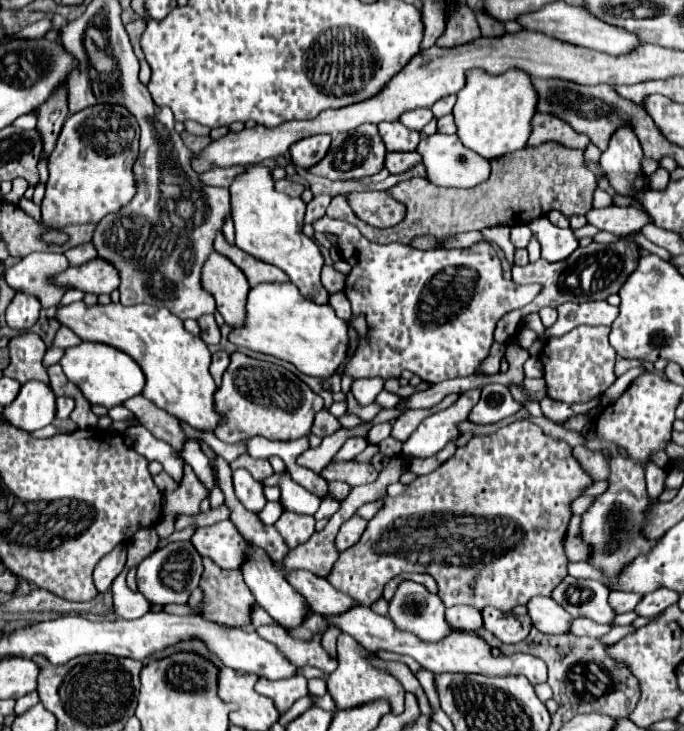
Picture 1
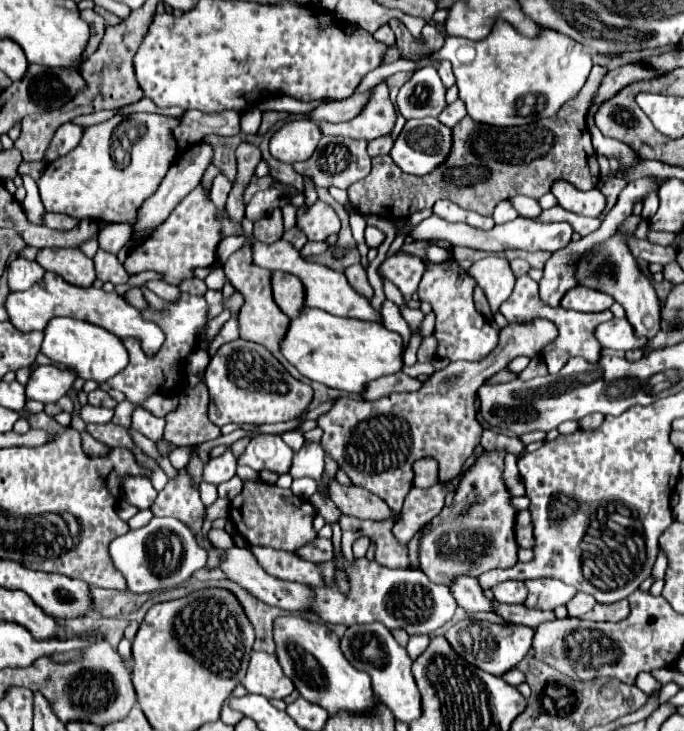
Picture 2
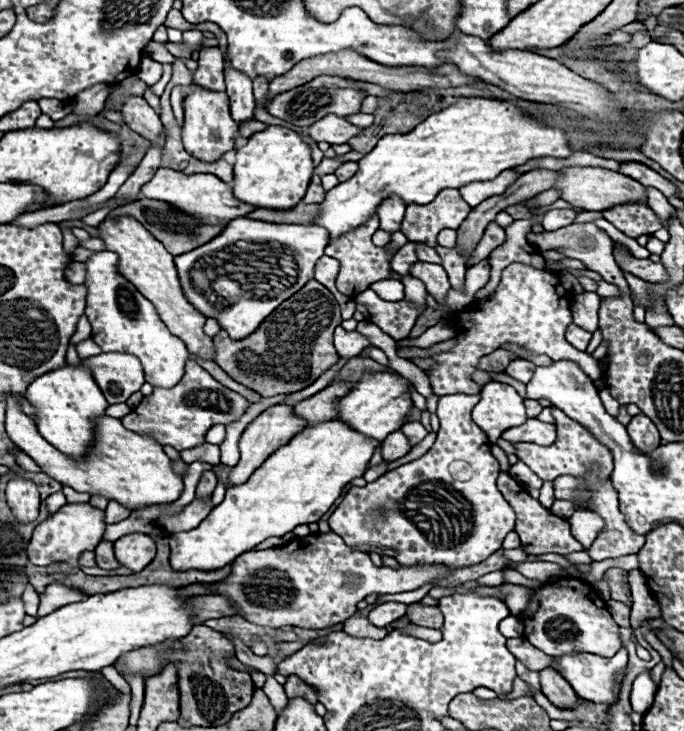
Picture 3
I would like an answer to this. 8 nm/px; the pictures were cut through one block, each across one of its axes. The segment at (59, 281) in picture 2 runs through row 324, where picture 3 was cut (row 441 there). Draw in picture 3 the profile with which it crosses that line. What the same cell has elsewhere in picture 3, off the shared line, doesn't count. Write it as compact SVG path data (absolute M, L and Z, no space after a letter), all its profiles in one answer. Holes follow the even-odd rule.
M8 398L6 410L6 432L10 440L20 446L30 458L34 458L42 470L58 480L60 484L72 486L76 492L98 494L108 500L116 500L128 510L140 510L150 504L170 504L178 500L184 490L182 478L174 474L172 460L164 454L162 444L152 436L142 436L138 432L126 430L120 420L102 416L96 420L96 446L82 462L74 462L56 448L52 448L36 430L36 424L20 410L20 404L14 398Z

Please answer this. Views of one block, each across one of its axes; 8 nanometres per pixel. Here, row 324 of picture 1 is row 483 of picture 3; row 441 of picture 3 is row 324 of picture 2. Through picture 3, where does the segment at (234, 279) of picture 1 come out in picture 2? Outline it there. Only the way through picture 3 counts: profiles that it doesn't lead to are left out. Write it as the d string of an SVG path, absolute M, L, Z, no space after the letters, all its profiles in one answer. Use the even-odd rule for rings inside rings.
M252 244L242 246L236 254L232 254L228 258L228 262L224 264L224 272L228 276L228 280L232 282L232 286L244 296L246 304L244 310L240 310L238 314L238 322L240 322L240 336L244 340L252 340L256 344L262 344L264 348L268 348L270 352L278 352L280 344L288 332L290 326L290 318L276 306L274 298L272 298L272 284L270 278L272 274L264 268L258 268L252 262Z

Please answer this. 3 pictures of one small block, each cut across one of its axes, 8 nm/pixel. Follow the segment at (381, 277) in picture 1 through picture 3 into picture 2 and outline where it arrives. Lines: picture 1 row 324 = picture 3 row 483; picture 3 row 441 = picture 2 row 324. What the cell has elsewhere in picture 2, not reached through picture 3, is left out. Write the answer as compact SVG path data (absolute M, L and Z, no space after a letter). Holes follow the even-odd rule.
M454 262L430 266L418 286L420 300L428 300L436 312L436 338L438 338L438 358L456 360L480 360L488 356L498 342L498 330L488 324L488 320L476 312L472 302L472 290L476 282Z

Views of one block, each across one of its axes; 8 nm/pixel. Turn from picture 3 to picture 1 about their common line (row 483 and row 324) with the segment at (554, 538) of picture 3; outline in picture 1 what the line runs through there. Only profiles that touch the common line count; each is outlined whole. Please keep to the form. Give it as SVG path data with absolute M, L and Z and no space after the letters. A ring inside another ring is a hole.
M622 238L622 240L616 240L612 244L592 242L586 248L578 246L566 260L560 260L560 262L546 262L540 258L534 264L514 266L512 268L512 282L516 282L516 284L540 284L542 290L534 298L534 302L530 302L528 306L504 314L504 318L500 318L500 322L496 326L494 338L498 342L504 342L504 344L510 342L518 334L520 318L530 314L530 312L538 312L544 306L558 308L564 302L606 300L610 294L618 294L620 286L628 280L628 274L632 274L632 270L636 268L636 262L640 260L640 256L642 256L640 246L630 238Z

